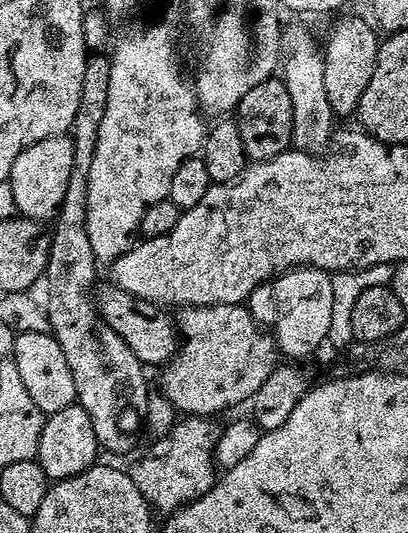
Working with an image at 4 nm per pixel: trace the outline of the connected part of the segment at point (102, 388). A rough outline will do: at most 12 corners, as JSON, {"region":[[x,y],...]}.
{"region":[[108,55],[86,57],[71,177],[53,222],[49,328],[98,447],[144,411],[146,367],[90,294],[87,180],[107,108]]}

